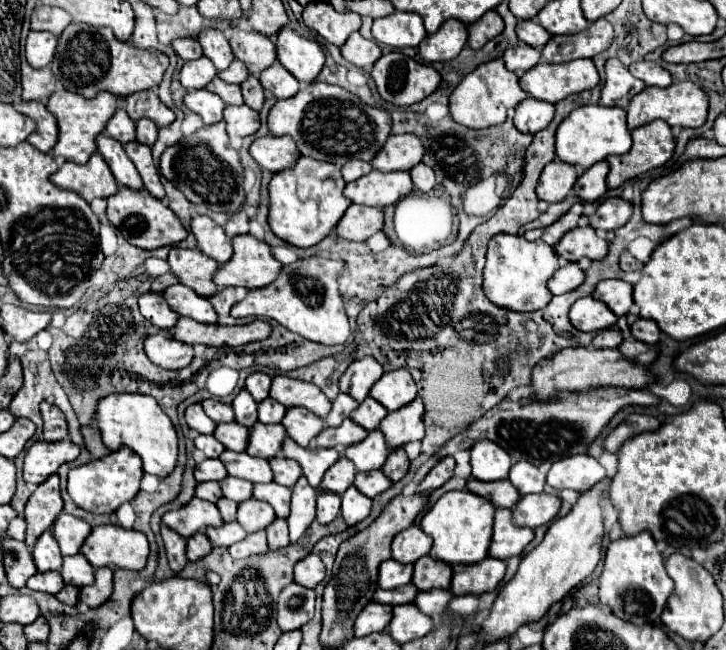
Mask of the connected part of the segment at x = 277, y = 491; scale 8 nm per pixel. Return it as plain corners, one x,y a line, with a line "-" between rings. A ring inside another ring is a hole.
274,481
266,485
254,485
254,497
260,501
266,501
274,507
276,517
288,517
290,513
290,495
292,491
284,485
278,485

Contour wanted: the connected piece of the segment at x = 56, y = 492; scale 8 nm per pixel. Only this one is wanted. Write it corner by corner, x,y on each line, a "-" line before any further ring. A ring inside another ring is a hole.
50,475
42,485
36,487
36,491
30,495
26,503
26,545
34,547
36,539
52,527
56,517
62,511
62,497
60,497
60,485
58,475

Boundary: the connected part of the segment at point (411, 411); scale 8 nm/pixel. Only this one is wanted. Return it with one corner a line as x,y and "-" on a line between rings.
420,397
410,401
410,405
404,405
402,409
388,413
388,417
384,417
380,425
380,431
384,433
388,447
396,449
410,441
420,441
424,437
422,415
424,415
424,403

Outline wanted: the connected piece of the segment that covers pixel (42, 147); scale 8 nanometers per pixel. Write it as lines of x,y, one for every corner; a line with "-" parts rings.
20,101
20,103
14,103
14,107
26,115
26,117
32,117
36,121
36,129
34,133
26,139
30,145
34,145
38,151
44,151
48,153
54,143
56,143
56,137
58,137
58,127
56,127
56,117
46,109
44,103
40,101

